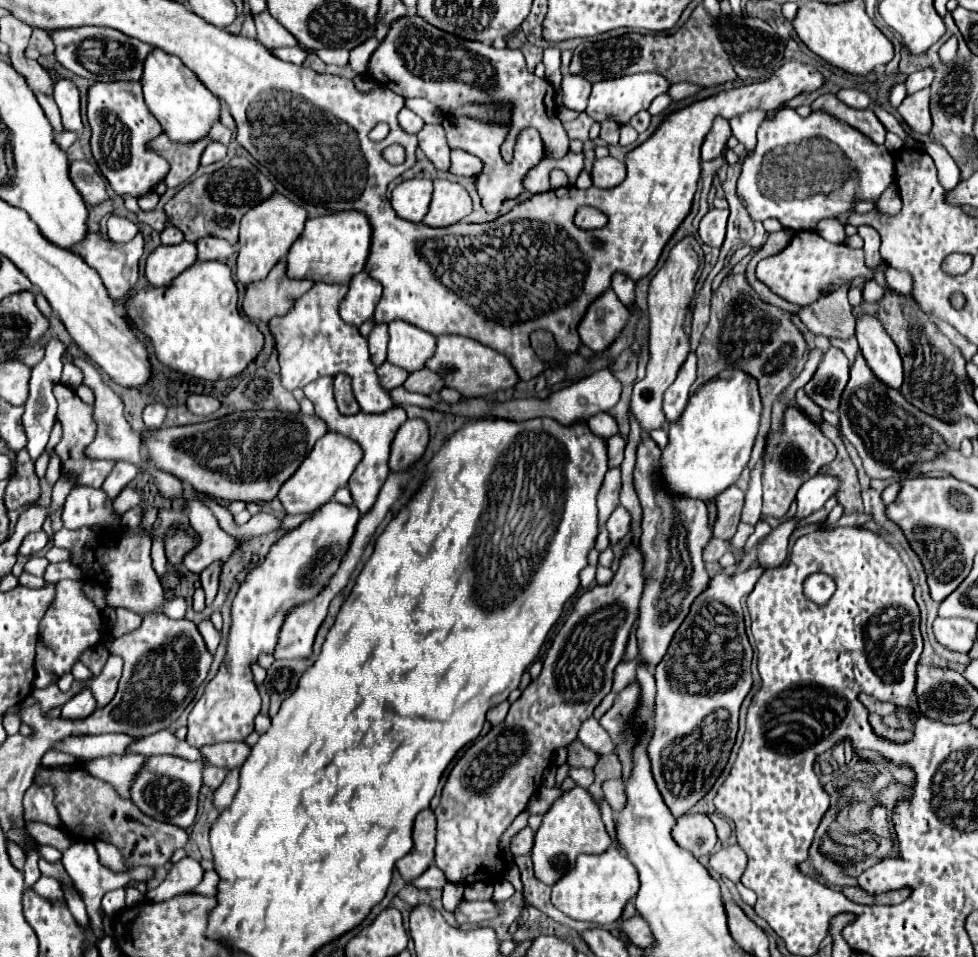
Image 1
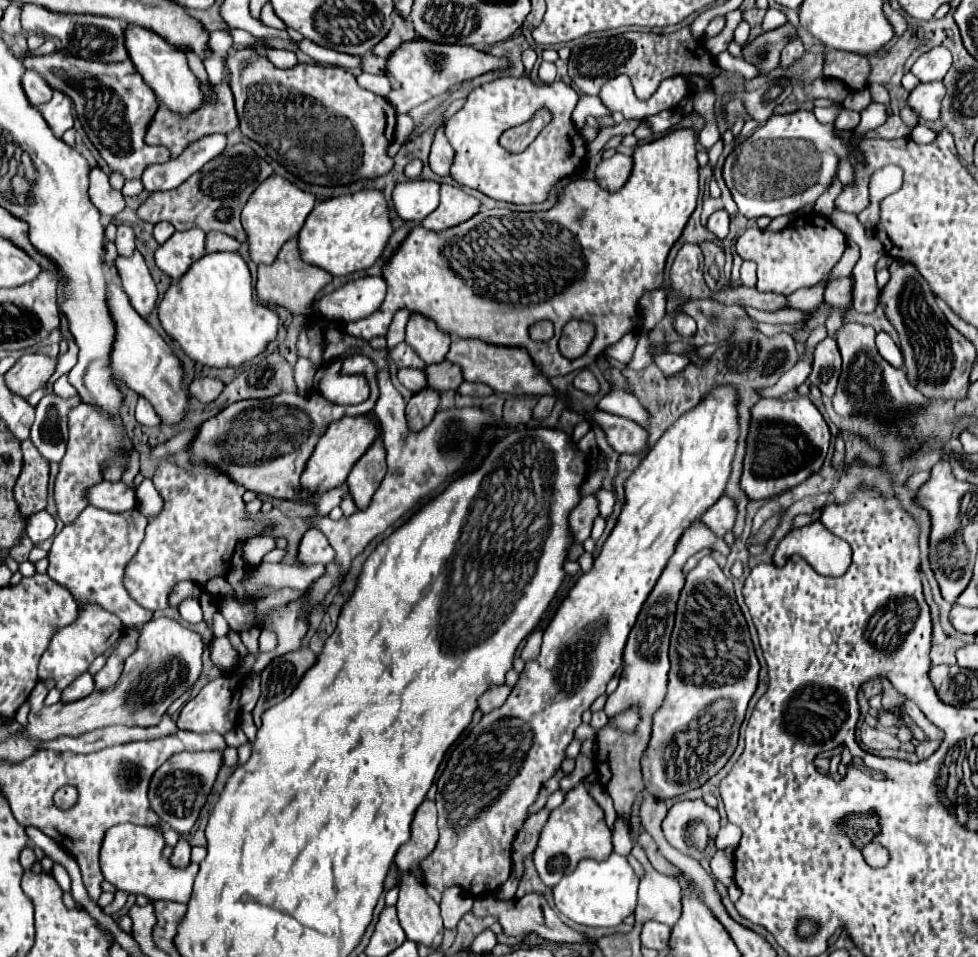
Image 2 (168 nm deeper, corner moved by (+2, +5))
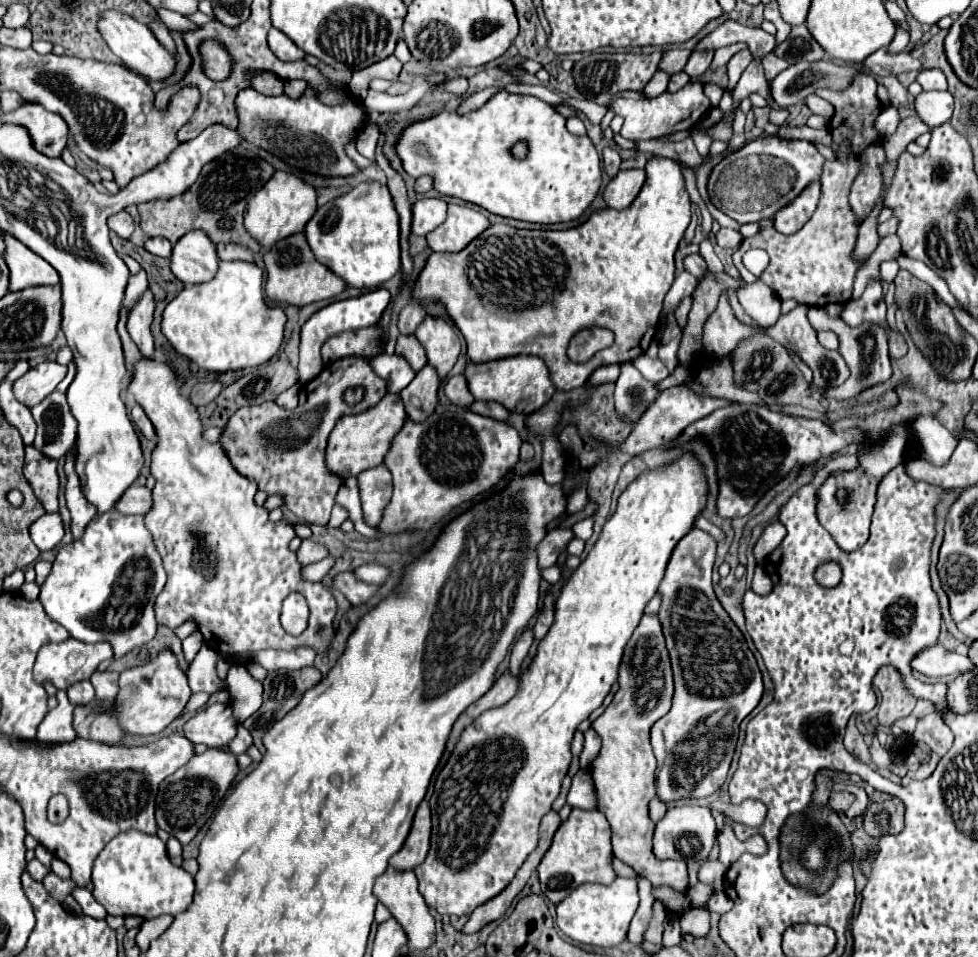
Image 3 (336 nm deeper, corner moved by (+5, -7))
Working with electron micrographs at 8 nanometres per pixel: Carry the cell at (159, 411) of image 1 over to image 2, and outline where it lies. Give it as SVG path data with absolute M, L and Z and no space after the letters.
M140 397L138 405L136 405L136 421L144 427L156 427L160 423L154 407L144 397Z

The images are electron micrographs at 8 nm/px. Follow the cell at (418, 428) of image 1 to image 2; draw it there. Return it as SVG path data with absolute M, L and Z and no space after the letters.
M424 389L412 395L412 399L406 405L406 421L412 431L420 431L426 425L430 425L438 407L438 399L440 399L440 393L434 389Z

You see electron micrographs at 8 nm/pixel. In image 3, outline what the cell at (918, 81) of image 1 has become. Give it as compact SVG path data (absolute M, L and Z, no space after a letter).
M927 69L927 71L921 71L917 81L921 83L923 91L945 91L947 89L947 79L945 75L939 71L939 69Z

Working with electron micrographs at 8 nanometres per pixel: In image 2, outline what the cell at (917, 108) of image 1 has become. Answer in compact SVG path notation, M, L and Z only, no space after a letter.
M920 83L908 97L908 107L922 119L922 121L936 121L940 117L940 101L944 97L944 83Z

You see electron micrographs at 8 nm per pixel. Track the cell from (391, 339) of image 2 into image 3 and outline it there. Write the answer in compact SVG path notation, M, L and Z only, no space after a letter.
M417 301L409 303L409 305L401 311L401 315L399 315L399 331L401 331L403 335L413 335L415 329L417 329L417 325L425 319L425 315L427 315L425 305L421 305L421 303L417 303Z

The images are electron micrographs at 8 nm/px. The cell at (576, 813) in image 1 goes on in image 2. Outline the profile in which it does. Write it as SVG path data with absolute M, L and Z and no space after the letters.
M580 783L572 791L568 791L564 803L550 813L550 819L542 829L532 859L540 879L548 887L554 887L554 883L558 883L564 875L570 875L570 871L576 869L580 859L604 861L606 855L610 853L612 853L612 833L604 823L604 811L590 797L586 785Z

